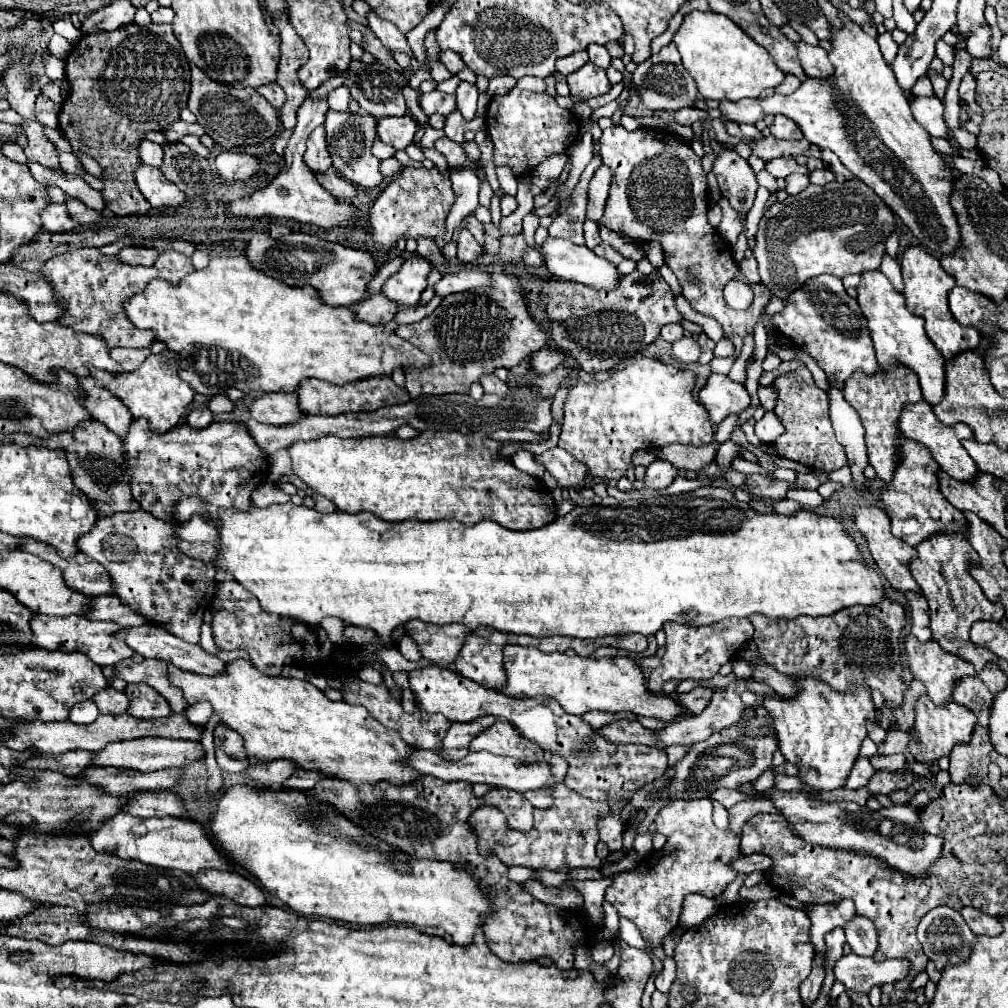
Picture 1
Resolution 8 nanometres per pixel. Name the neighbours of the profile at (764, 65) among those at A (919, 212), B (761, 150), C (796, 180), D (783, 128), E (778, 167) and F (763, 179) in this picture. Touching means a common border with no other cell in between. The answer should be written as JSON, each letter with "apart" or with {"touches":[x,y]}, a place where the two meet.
{"A":{"touches":[740,99]},"B":"apart","C":"apart","D":"apart","E":"apart","F":"apart"}

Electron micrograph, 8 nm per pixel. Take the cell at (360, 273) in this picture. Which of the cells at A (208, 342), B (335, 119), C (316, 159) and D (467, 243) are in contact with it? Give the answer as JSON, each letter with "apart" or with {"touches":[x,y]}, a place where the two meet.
{"A":{"touches":[290,285]},"B":"apart","C":"apart","D":"apart"}

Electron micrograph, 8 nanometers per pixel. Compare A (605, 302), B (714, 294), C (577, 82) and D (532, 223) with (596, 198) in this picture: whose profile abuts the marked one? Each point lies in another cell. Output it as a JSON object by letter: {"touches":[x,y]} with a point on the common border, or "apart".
{"A":"apart","B":{"touches":[609,188]},"C":"apart","D":"apart"}

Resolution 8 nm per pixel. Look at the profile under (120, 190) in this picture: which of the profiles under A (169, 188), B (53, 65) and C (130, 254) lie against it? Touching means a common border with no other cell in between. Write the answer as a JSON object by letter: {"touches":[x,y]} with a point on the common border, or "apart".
{"A":{"touches":[140,190]},"B":{"touches":[65,68]},"C":"apart"}

